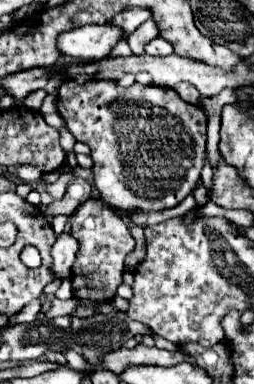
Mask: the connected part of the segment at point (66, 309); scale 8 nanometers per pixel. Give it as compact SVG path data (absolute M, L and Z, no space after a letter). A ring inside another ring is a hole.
M52 299L50 301L50 307L46 307L46 317L48 319L54 319L54 317L60 317L60 315L68 315L76 309L78 305L78 299L68 299L68 301L60 301L60 299Z

